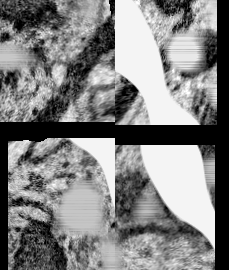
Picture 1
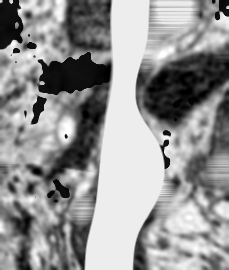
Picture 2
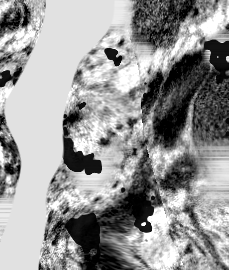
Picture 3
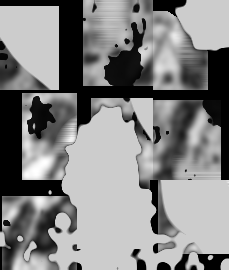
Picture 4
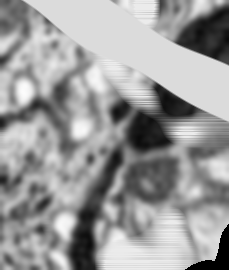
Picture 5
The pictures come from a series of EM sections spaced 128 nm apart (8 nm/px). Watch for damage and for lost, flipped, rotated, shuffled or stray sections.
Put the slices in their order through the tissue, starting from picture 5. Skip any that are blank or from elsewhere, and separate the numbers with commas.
5, 3, 2, 4, 1

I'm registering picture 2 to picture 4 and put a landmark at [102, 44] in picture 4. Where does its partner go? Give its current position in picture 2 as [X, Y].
[30, 96]

